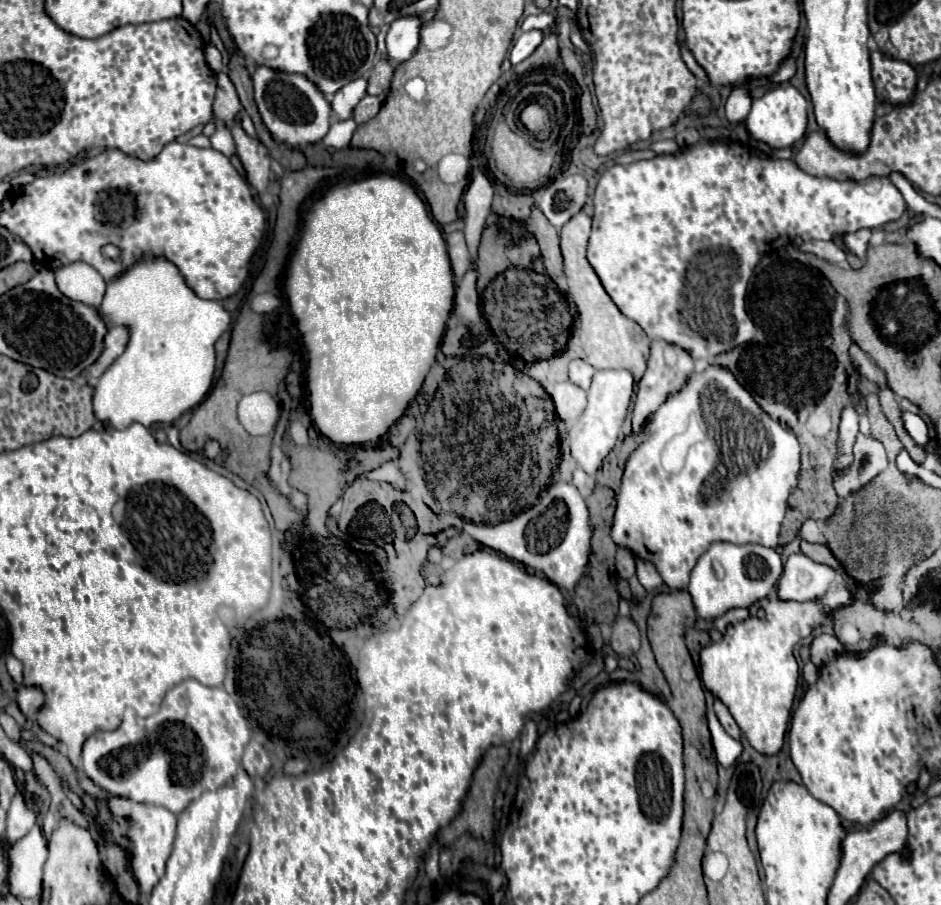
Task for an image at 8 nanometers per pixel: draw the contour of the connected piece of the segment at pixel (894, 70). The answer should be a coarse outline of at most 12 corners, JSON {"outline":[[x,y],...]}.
{"outline":[[876,49],[870,65],[878,101],[908,105],[918,75]]}

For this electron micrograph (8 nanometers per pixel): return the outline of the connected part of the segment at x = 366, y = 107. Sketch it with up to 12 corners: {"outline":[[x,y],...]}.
{"outline":[[364,95],[354,109],[354,121],[370,121],[382,107],[382,99]]}

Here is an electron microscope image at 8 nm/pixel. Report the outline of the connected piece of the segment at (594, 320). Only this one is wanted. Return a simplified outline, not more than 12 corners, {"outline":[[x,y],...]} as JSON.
{"outline":[[592,203],[560,231],[568,297],[594,369],[650,355],[642,327],[620,313],[586,259]]}

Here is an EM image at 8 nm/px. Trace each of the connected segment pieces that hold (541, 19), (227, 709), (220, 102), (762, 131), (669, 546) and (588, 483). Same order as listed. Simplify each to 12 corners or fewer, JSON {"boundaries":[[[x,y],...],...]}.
{"boundaries":[[[542,11],[522,21],[524,31],[548,31],[554,27],[556,15]],[[188,679],[94,733],[84,773],[174,815],[240,769],[250,729]],[[218,73],[214,115],[232,125],[242,111],[226,73]],[[792,85],[754,99],[754,141],[786,149],[804,139],[808,101]],[[724,367],[652,417],[612,539],[686,589],[778,545],[800,443]],[[580,469],[574,471],[572,483],[586,497],[592,493],[594,481]]]}

